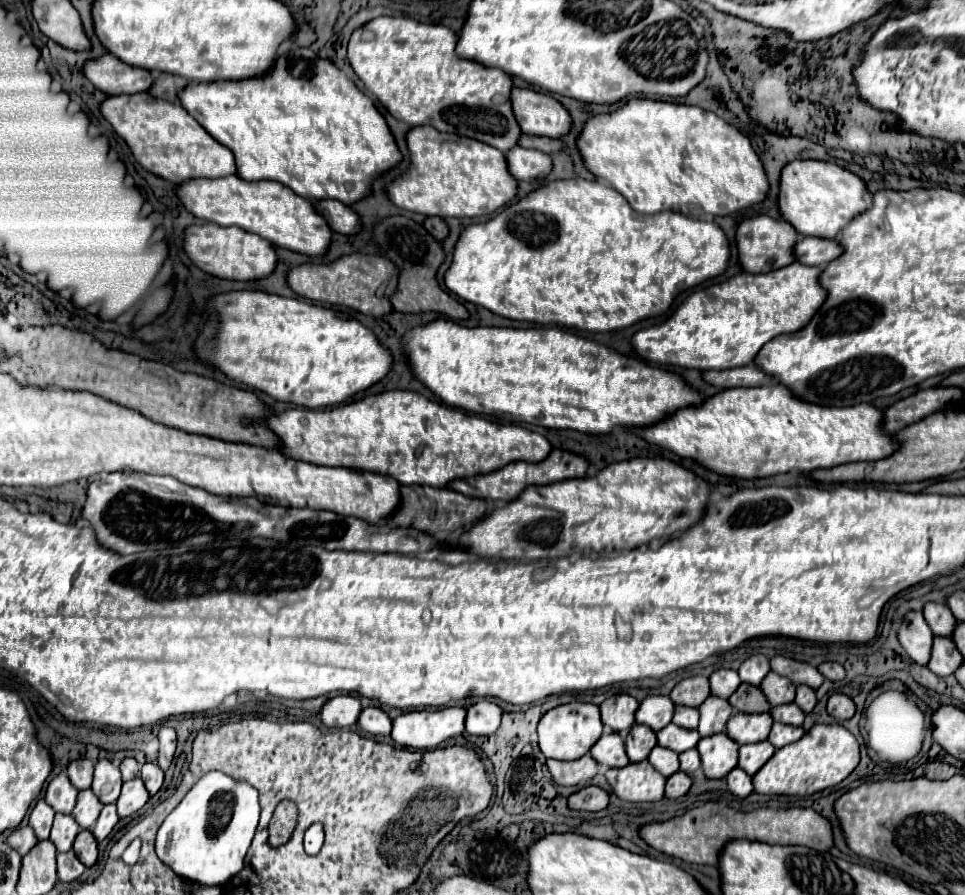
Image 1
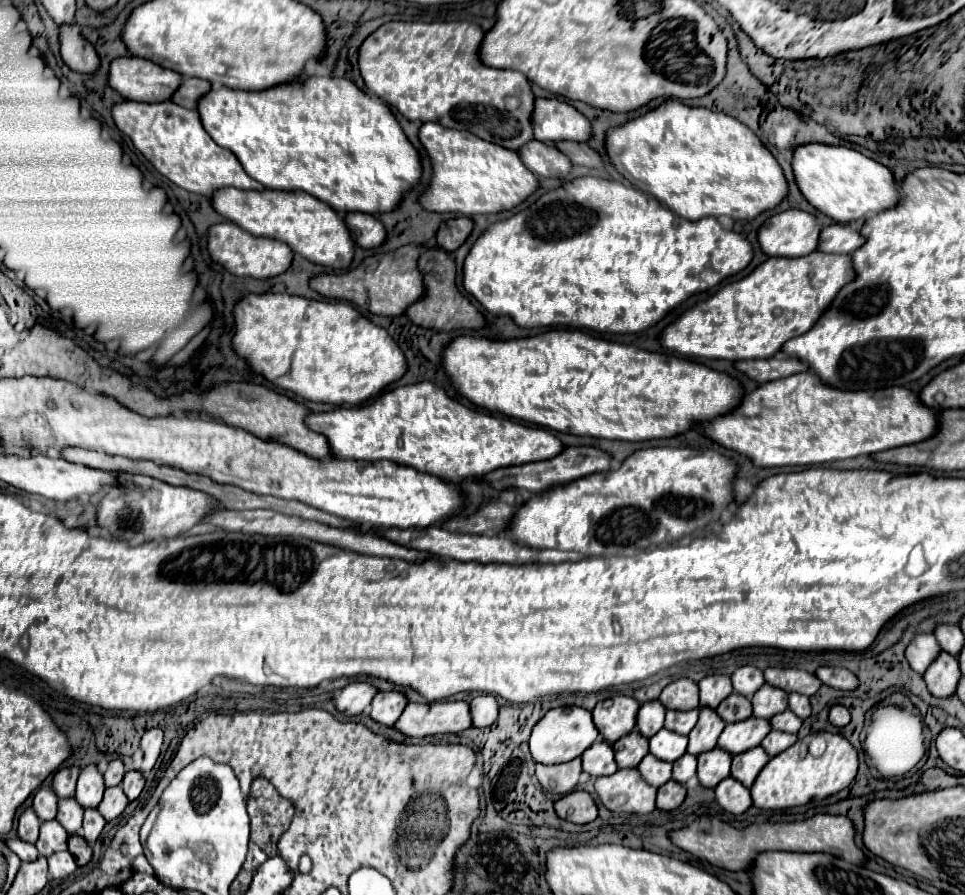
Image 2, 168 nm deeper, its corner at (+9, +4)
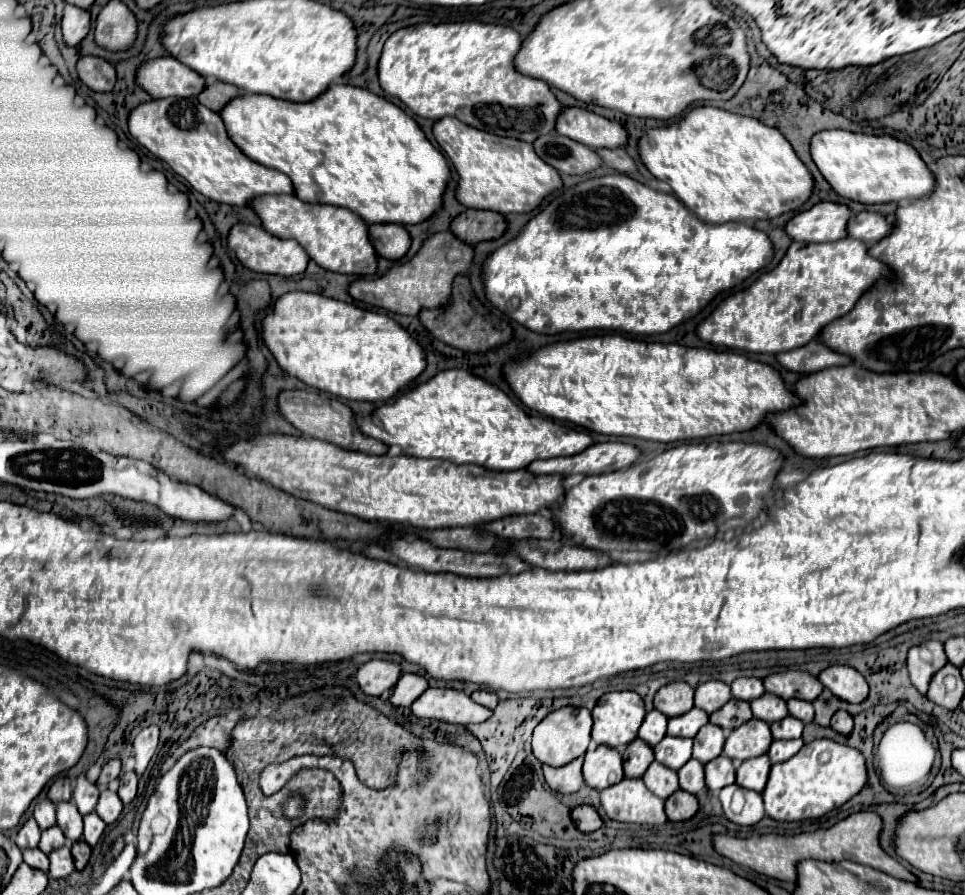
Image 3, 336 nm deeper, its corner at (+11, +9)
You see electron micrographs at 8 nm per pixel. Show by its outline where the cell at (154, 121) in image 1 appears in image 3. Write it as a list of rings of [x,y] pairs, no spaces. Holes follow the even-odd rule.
[[[163,98],[163,100],[151,100],[141,106],[137,106],[129,116],[129,132],[133,138],[137,138],[139,144],[143,144],[151,154],[165,160],[179,176],[183,176],[199,194],[203,194],[209,200],[215,200],[219,204],[229,206],[249,206],[253,198],[265,196],[265,194],[295,194],[295,188],[289,178],[285,178],[283,172],[275,168],[267,168],[251,158],[245,158],[245,154],[231,142],[227,128],[223,126],[221,114],[209,110],[203,106],[197,98]]]

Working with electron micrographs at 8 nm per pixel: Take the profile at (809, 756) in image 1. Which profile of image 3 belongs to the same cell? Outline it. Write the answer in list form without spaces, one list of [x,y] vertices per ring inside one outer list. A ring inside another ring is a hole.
[[[813,740],[805,744],[791,760],[775,764],[763,790],[765,812],[777,822],[817,820],[833,808],[843,806],[867,786],[865,758],[859,750],[833,740]]]

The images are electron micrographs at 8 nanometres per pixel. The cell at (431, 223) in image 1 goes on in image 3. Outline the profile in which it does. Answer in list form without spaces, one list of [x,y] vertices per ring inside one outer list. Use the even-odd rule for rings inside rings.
[[[467,210],[463,214],[459,214],[453,224],[451,224],[451,232],[475,246],[479,242],[485,242],[485,240],[497,240],[499,236],[505,234],[507,230],[507,220],[503,214],[499,212],[489,212],[489,210]]]

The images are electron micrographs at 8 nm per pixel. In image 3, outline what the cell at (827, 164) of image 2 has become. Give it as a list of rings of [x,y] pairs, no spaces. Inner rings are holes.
[[[825,130],[813,136],[811,154],[835,192],[855,202],[881,204],[917,200],[935,188],[935,176],[921,154],[909,142],[889,134],[873,136],[849,130]]]

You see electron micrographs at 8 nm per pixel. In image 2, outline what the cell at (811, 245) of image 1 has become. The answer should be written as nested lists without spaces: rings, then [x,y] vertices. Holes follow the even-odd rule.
[[[829,225],[819,235],[817,251],[821,253],[851,253],[863,245],[859,231],[851,231],[845,225]]]

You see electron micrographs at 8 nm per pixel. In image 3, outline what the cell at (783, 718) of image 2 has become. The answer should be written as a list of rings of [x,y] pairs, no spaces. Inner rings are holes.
[[[783,718],[781,722],[771,724],[771,732],[775,740],[793,740],[801,738],[803,732],[803,722],[797,722],[797,718]]]

